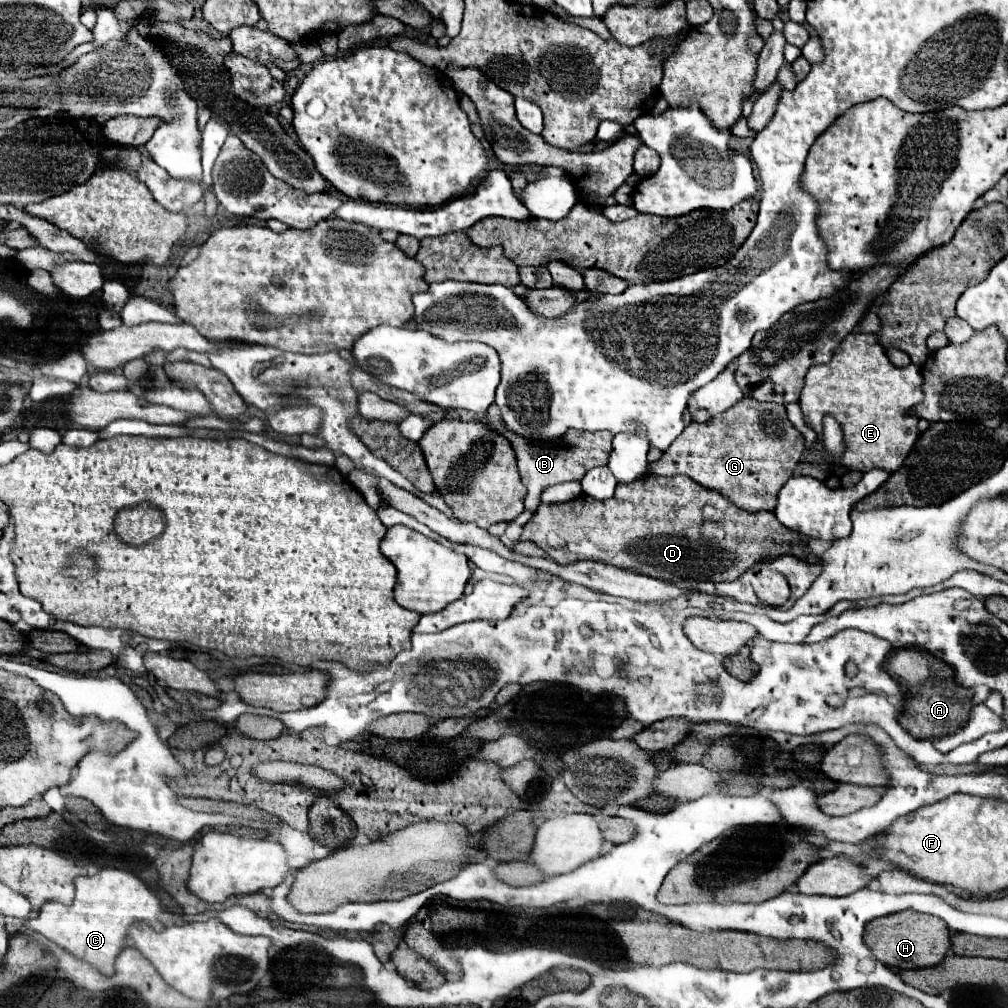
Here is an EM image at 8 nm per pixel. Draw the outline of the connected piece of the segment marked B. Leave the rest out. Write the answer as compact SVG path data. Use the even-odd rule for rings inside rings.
M482 417L480 423L488 425L492 431L500 433L502 437L506 437L512 443L512 449L518 457L518 471L522 477L524 487L528 489L526 497L524 497L524 505L530 511L536 511L540 505L540 495L546 487L558 485L558 483L566 483L566 481L580 481L588 469L598 467L598 465L606 465L610 459L610 449L612 449L612 439L614 435L608 431L600 431L600 433L582 433L582 431L566 431L566 435L562 439L554 441L530 441L526 437L520 437L518 433L510 431L502 419L498 421L490 421L488 417Z

